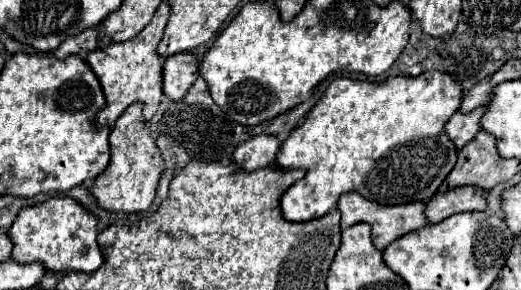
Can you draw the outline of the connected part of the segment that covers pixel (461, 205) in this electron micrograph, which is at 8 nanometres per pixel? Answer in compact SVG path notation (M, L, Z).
M461 186L453 188L445 194L437 194L427 202L427 218L431 222L441 222L459 212L481 212L487 208L485 190L477 186Z

